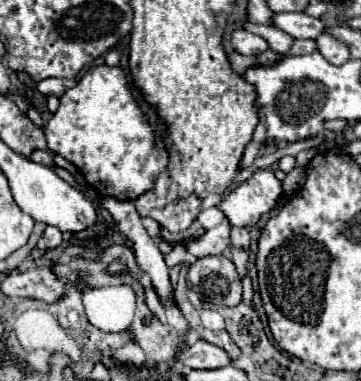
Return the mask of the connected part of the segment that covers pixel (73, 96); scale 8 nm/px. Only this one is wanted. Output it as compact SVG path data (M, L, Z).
M106 64L92 66L82 80L70 88L60 98L60 108L50 118L50 122L44 128L44 136L48 142L48 150L64 156L68 162L72 162L86 182L98 192L100 198L114 196L118 200L134 200L142 192L150 190L158 172L166 168L168 156L166 150L154 148L154 134L150 124L144 120L144 114L138 106L138 102L132 98L132 88L120 68L110 68Z

